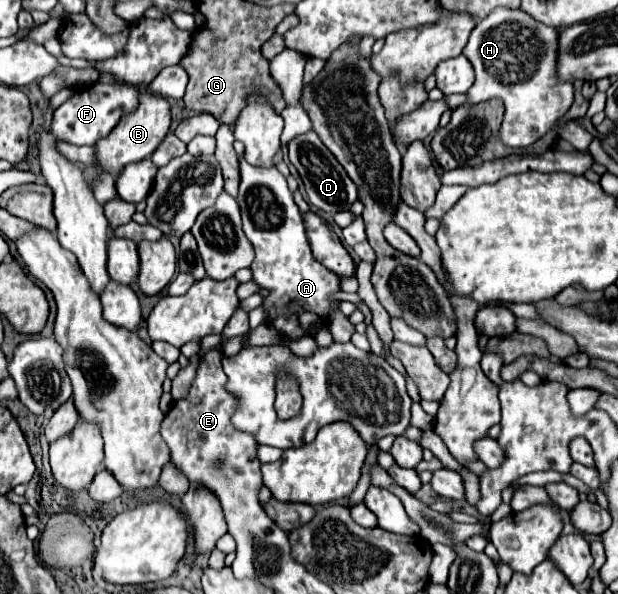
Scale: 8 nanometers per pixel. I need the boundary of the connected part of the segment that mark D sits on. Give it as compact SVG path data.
M308 131L306 135L300 135L298 139L294 139L288 145L288 157L290 163L298 169L308 199L316 209L328 211L328 213L336 213L336 211L344 211L348 209L354 199L356 199L356 187L352 183L352 179L346 175L346 171L340 167L340 163L330 155L330 151L326 151L326 147L322 147L322 141L318 139L318 135L314 135L314 131Z

